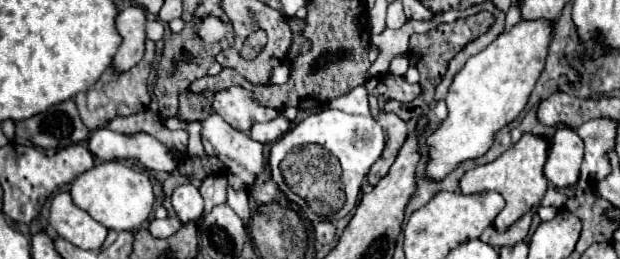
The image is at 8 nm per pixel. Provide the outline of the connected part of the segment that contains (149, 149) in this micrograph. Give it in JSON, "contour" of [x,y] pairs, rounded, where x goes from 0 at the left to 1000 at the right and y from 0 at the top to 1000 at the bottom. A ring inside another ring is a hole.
{"contour":[[[153,498],[144,529],[144,583],[166,614],[221,614],[231,645],[247,660],[279,668],[285,653],[285,622],[276,575],[269,575],[260,544],[237,514],[195,521],[179,498]]]}

